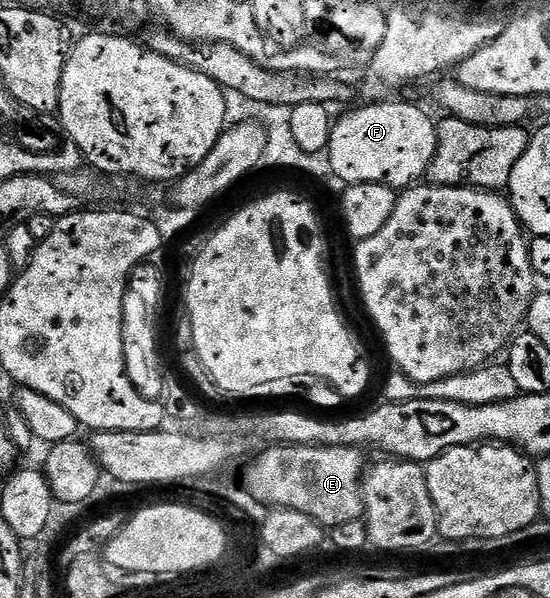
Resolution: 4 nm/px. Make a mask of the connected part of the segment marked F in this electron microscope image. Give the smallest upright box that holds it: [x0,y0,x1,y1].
[327,99,437,191]

